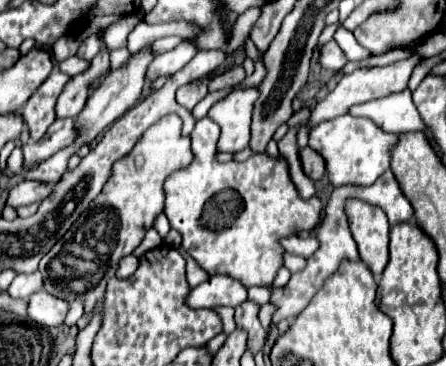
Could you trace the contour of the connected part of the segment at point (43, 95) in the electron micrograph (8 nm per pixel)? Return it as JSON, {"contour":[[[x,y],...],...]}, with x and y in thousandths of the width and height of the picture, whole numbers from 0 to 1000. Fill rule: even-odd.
{"contour":[[[121,186],[117,202],[76,251],[76,262],[54,284],[49,317],[76,388],[90,383],[90,372],[99,372],[108,344],[121,333],[121,284],[135,251],[143,246],[143,230],[152,230],[152,219],[157,213],[148,202]]]}

